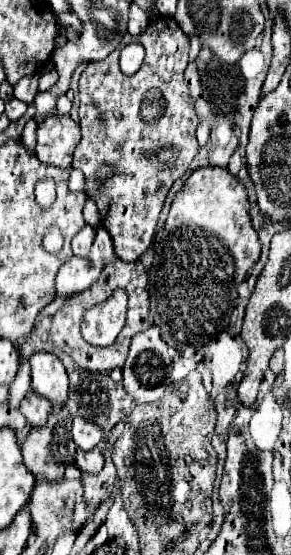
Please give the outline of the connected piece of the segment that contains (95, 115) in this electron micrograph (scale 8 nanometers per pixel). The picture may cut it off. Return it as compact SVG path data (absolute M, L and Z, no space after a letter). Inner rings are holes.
M156 16L142 34L132 36L126 32L120 46L124 48L130 42L140 42L146 48L144 64L136 74L126 76L120 72L120 48L116 48L108 58L90 62L80 76L78 116L82 140L76 146L72 162L72 168L84 172L84 194L96 202L102 226L112 236L114 252L124 262L138 260L150 248L164 200L172 184L186 174L200 148L196 140L198 118L194 100L184 82L190 48L188 36L172 16ZM160 146L174 146L178 150L174 168L164 168L160 162L144 158L148 150ZM102 164L116 166L116 176L104 186L96 184L96 170Z

